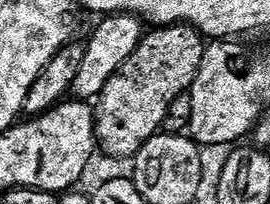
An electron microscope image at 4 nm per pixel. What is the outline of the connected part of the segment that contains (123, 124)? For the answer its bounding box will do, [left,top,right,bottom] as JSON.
[94,24,206,160]

